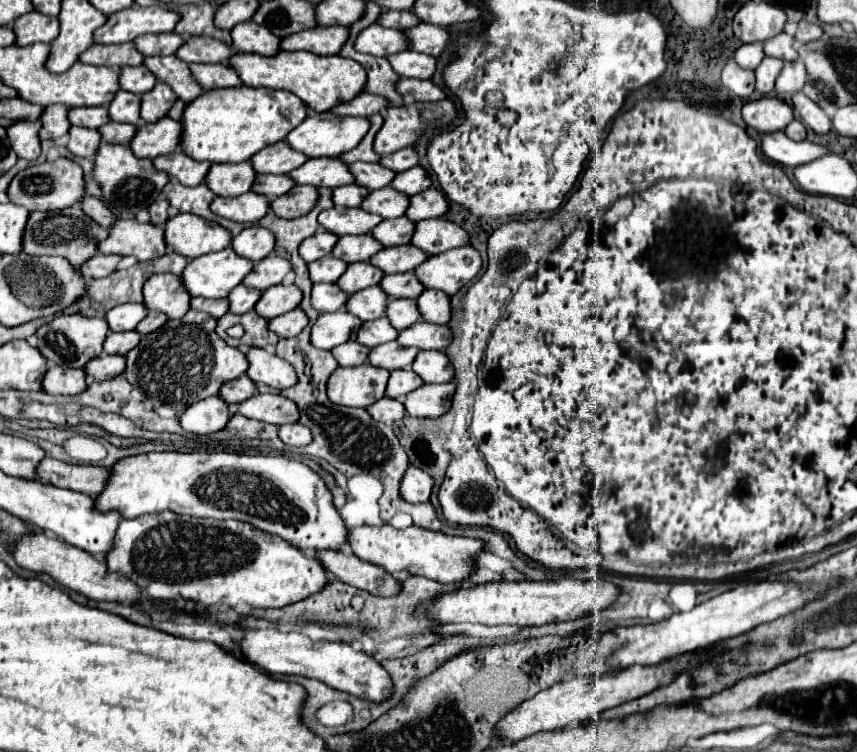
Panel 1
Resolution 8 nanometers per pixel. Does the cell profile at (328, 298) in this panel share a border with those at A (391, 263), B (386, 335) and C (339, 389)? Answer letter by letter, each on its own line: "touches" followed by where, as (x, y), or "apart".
A: apart
B: apart
C: apart

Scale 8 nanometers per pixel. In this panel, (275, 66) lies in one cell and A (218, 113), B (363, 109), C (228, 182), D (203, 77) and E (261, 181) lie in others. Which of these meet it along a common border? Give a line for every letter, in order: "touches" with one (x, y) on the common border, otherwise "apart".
A: touches (278, 89)
B: touches (346, 101)
C: apart
D: touches (236, 72)
E: apart

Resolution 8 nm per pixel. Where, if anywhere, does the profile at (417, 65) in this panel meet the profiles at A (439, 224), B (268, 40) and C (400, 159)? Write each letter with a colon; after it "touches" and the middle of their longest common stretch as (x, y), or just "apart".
A: apart
B: apart
C: apart

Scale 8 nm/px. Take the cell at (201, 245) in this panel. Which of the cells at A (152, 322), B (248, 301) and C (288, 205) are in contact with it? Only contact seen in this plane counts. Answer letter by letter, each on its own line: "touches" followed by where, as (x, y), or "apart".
A: apart
B: apart
C: apart

